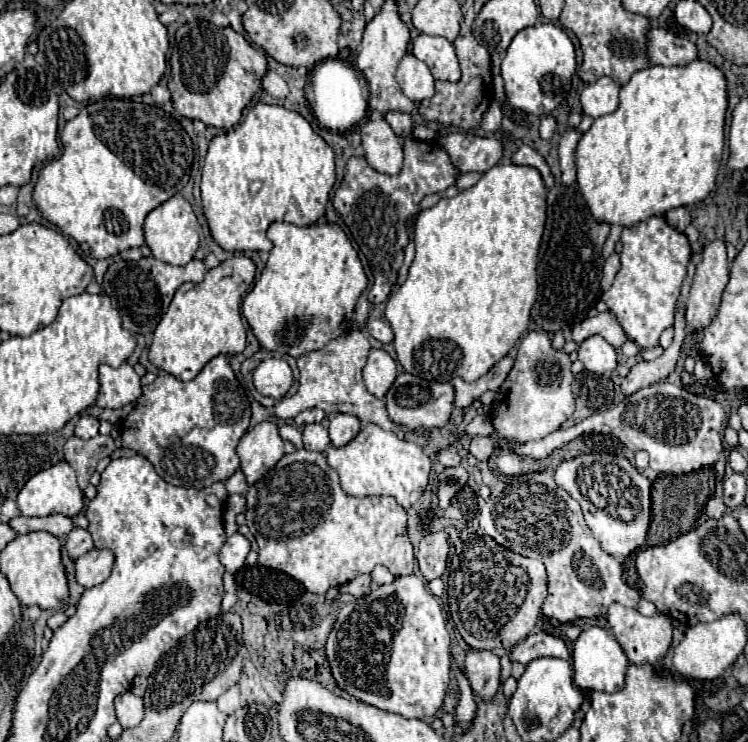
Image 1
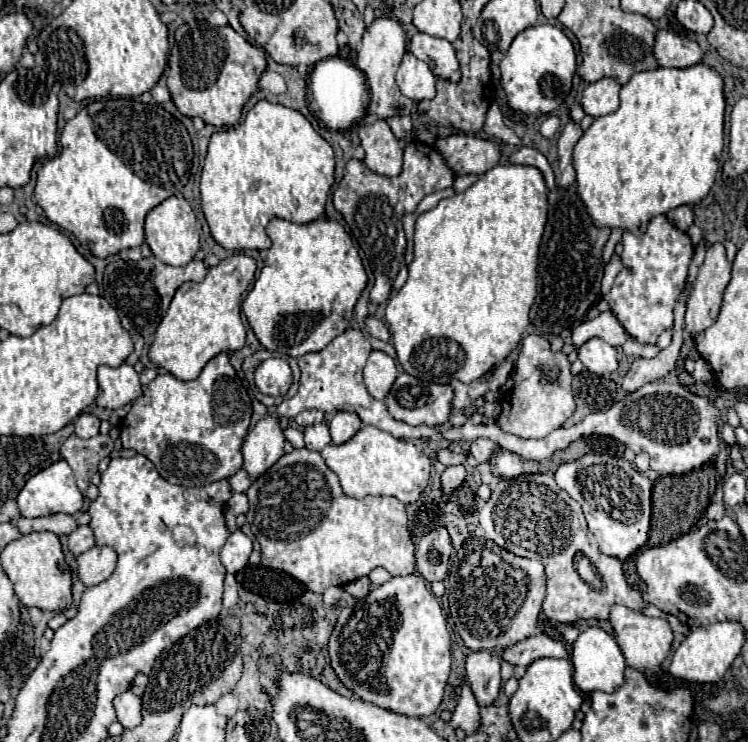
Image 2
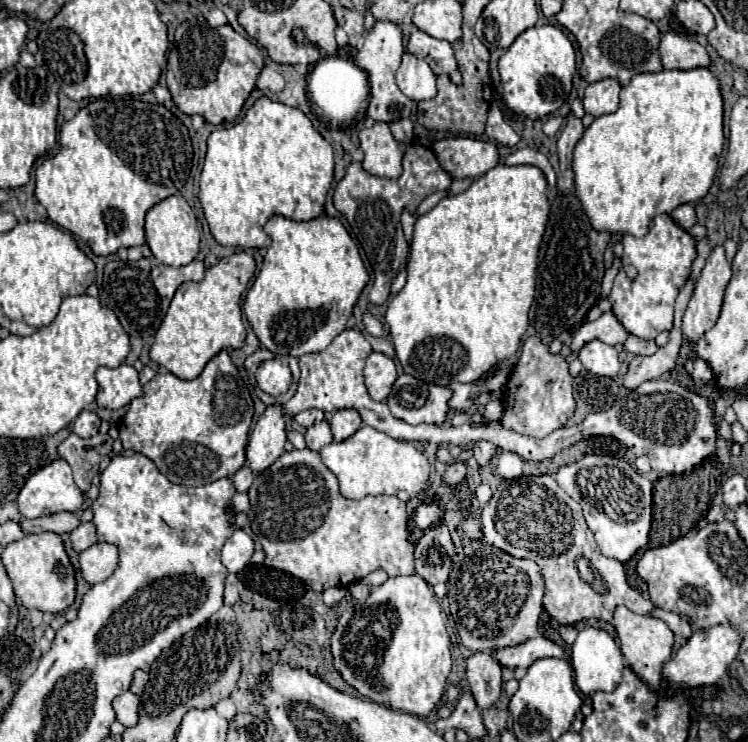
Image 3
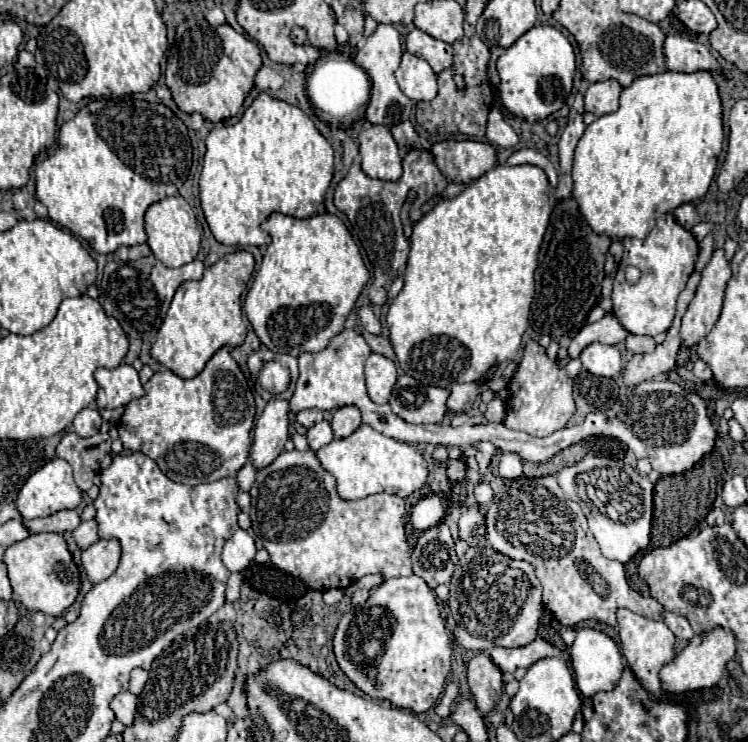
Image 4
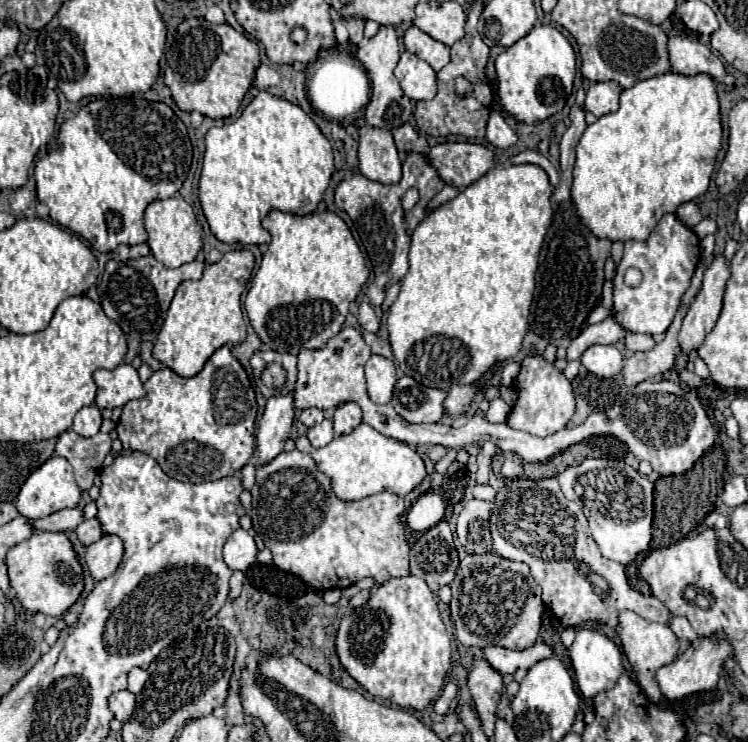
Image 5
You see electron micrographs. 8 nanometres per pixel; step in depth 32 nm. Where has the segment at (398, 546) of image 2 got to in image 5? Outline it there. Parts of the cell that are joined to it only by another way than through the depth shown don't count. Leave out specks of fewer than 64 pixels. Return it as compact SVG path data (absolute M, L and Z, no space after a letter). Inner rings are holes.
M280 452L272 462L256 468L256 484L252 488L252 510L250 518L256 534L262 538L264 546L272 550L274 564L302 578L316 590L348 588L362 578L374 578L376 586L390 582L396 576L408 576L408 552L410 546L404 536L402 514L406 506L404 500L392 492L380 492L360 502L342 502L332 492L330 480L316 468L316 462L300 452Z

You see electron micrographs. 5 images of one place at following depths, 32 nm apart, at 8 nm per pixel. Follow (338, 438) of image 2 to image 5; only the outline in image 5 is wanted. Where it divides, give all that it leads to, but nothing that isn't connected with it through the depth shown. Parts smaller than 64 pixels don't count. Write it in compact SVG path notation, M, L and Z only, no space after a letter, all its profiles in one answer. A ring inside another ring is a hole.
M344 402L334 412L334 432L336 436L352 432L362 422L362 408L356 402Z

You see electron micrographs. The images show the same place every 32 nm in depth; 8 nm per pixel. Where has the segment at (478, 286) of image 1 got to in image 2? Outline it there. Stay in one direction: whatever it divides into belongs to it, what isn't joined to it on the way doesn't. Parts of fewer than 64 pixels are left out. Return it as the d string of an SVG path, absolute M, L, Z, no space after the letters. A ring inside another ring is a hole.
M498 164L486 174L482 174L466 192L454 194L452 198L444 198L438 202L436 208L424 212L416 220L414 232L414 258L408 264L408 280L406 284L388 300L386 306L386 322L392 332L392 344L396 348L396 356L402 368L420 380L436 382L436 384L450 384L454 378L460 382L474 382L484 376L492 366L504 362L518 346L522 334L526 332L530 320L528 312L536 298L536 268L538 268L538 246L544 234L546 218L548 218L548 188L544 176L534 166L514 166L514 164Z

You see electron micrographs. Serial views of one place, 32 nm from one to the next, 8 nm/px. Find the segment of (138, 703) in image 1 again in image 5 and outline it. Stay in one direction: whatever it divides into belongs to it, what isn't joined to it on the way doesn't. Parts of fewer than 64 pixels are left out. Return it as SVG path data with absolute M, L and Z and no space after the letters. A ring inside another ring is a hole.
M120 690L120 692L114 692L110 698L108 698L108 708L112 710L114 718L118 718L120 722L128 720L128 716L132 716L134 712L134 694L128 692L128 690Z

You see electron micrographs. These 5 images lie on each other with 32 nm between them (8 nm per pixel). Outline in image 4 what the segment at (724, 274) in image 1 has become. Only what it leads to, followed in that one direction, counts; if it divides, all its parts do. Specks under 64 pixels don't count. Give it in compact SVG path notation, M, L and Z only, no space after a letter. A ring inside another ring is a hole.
M716 250L710 264L702 270L696 296L682 318L680 338L686 348L694 348L714 328L722 310L722 298L730 276L732 272L724 252Z

